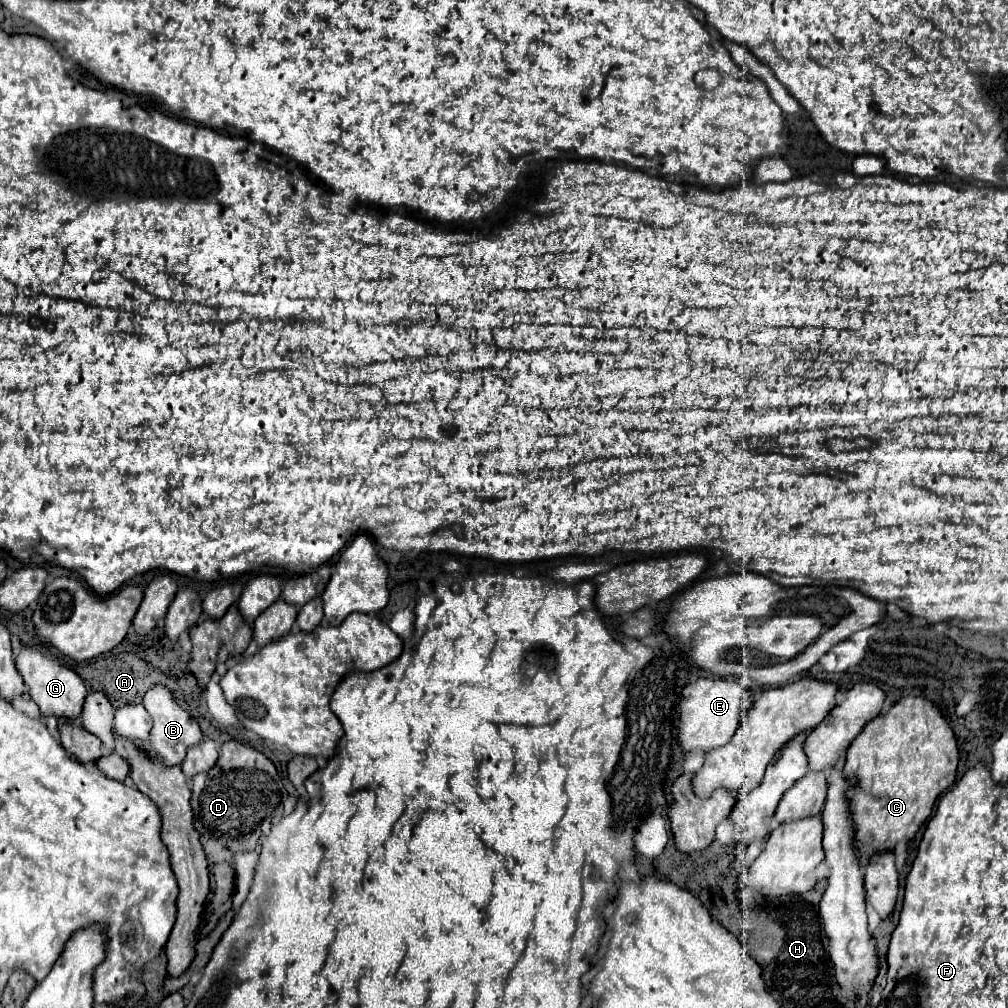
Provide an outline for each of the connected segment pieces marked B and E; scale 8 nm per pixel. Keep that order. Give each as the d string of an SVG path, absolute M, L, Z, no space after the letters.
M153 686L145 698L143 698L143 706L147 708L147 712L153 718L153 728L151 728L151 746L157 754L157 758L163 762L163 766L179 766L185 758L185 752L195 746L197 742L203 740L203 734L199 730L199 724L183 710L177 706L177 702L173 700L171 692L165 686Z
M699 678L693 684L687 684L681 690L681 698L677 702L679 719L675 723L676 739L683 750L683 754L689 754L693 750L715 750L719 746L725 746L741 720L741 714L749 710L749 692L741 682L725 680L725 678Z

